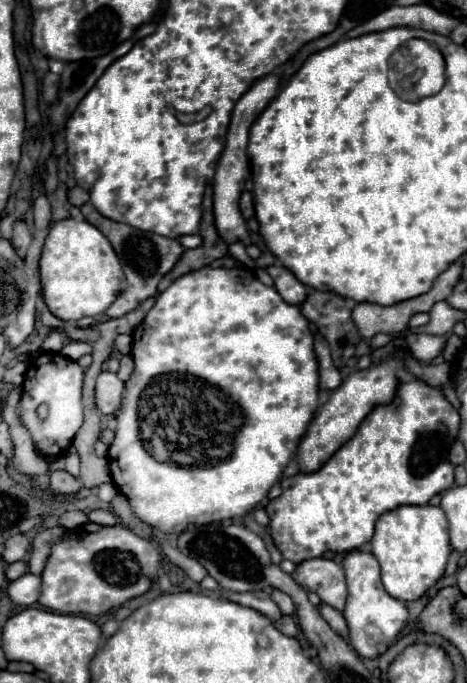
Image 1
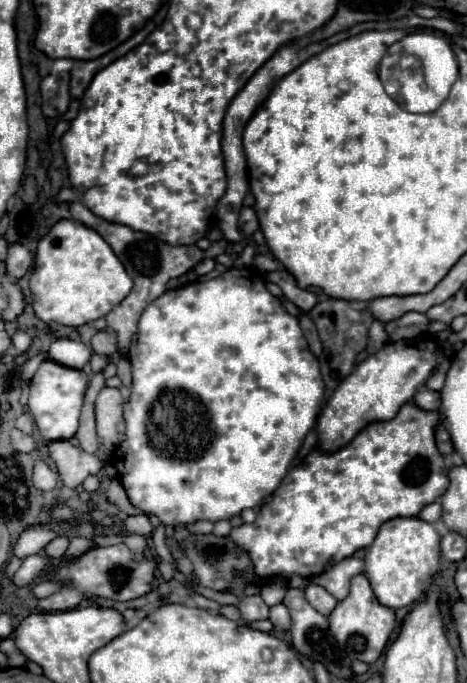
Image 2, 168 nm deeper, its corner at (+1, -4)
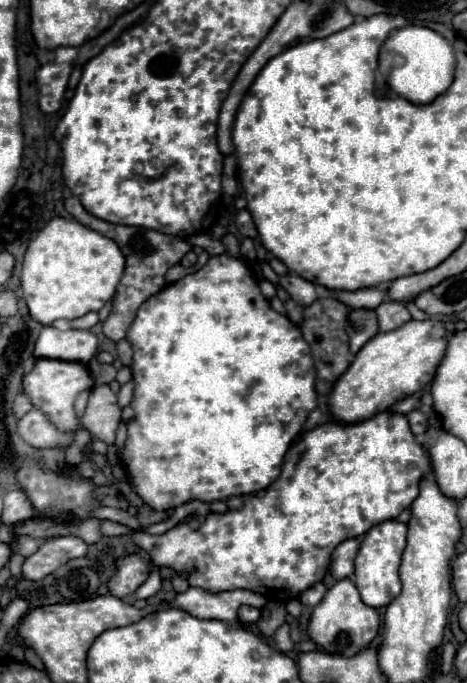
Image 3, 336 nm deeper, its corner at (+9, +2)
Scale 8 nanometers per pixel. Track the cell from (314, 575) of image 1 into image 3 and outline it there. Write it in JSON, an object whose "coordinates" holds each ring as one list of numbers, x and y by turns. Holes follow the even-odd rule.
{"coordinates":[[356,538,344,540,336,546,332,554,332,568,330,568,330,574,334,580,350,578,354,574,354,556,358,554,358,548,360,548,360,542]]}

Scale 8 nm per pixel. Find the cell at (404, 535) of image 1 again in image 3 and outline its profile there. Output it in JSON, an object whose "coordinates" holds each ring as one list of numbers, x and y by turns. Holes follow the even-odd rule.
{"coordinates":[[386,520,370,528,362,540,358,556,354,560,354,584,366,606,382,608,388,606,400,592,398,584,398,564,402,558,402,548,406,548,406,524,398,520]]}

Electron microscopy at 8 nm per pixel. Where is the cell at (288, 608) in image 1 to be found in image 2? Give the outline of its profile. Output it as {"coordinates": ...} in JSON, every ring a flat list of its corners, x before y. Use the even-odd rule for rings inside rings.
{"coordinates":[[276,604,276,606,270,608,270,622,274,624,276,632,282,632,282,630,290,628,290,614,288,614,284,604]]}

